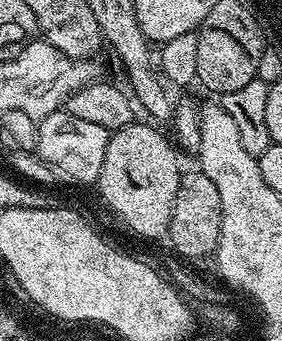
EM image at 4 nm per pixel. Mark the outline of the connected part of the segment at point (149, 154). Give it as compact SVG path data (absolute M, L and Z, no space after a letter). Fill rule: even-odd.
M134 121L129 126L112 132L107 153L103 153L101 172L96 190L101 190L101 199L134 231L145 239L164 240L171 225L171 205L175 205L175 189L183 167L177 164L178 152L170 136ZM174 151L174 152L173 152Z

